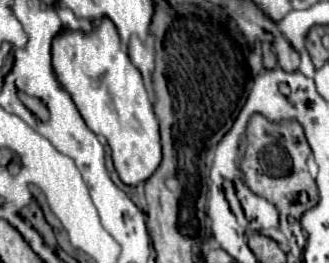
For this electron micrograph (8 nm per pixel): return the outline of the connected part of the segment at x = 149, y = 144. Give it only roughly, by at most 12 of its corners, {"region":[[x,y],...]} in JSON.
{"region":[[115,25],[55,37],[53,69],[121,181],[161,163],[159,121]]}

